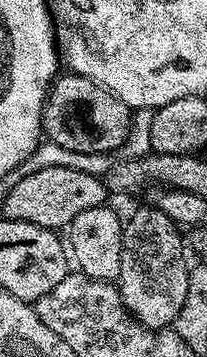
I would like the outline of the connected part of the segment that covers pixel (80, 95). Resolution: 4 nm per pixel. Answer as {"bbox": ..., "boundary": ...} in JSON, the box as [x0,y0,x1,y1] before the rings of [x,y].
{"bbox":[42,73,133,155],"boundary":[[[64,73],[53,79],[48,88],[42,131],[47,142],[56,143],[62,149],[87,155],[108,155],[123,148],[128,140],[133,112],[133,108],[118,101],[118,97],[102,85],[81,75]]]}

